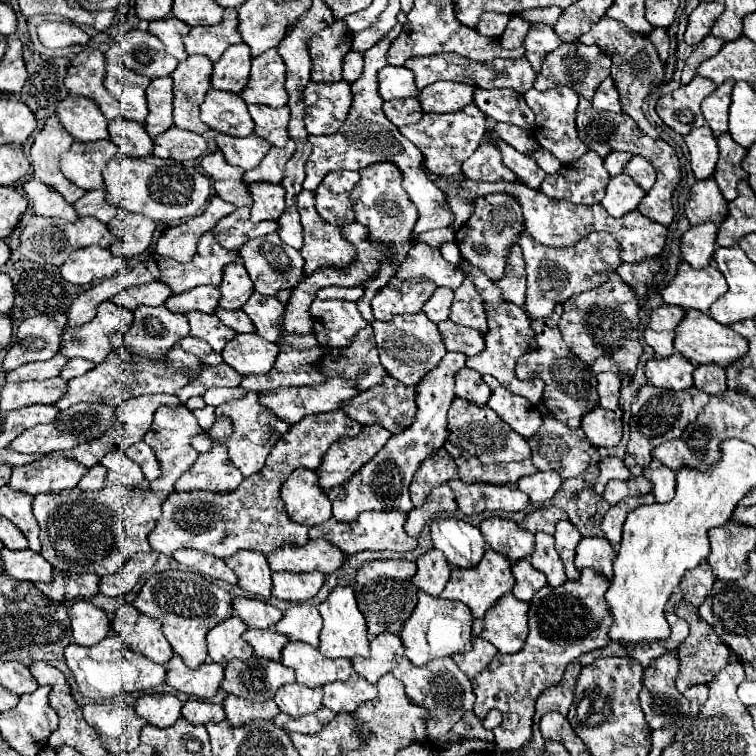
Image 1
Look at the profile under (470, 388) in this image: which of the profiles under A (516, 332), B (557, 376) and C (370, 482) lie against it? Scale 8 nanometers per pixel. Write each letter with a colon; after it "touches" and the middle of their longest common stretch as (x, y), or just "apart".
A: touches (474, 369)
B: apart
C: touches (454, 380)

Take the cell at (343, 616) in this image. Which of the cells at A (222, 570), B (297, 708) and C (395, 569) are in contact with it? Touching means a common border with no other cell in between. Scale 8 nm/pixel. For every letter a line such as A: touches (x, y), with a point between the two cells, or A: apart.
A: apart
B: apart
C: touches (361, 611)

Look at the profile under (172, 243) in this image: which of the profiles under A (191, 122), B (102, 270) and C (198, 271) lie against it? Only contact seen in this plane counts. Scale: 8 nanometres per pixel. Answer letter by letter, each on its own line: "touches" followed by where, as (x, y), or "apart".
A: apart
B: apart
C: touches (184, 261)

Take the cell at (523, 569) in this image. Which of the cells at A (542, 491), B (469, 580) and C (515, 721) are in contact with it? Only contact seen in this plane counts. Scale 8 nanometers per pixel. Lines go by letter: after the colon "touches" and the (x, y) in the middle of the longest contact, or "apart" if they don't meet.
A: apart
B: touches (514, 577)
C: touches (537, 591)

